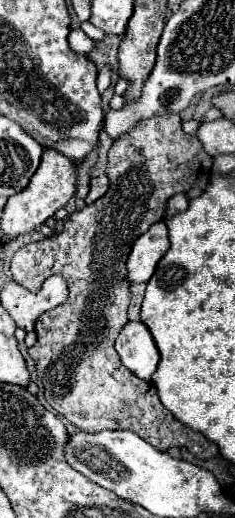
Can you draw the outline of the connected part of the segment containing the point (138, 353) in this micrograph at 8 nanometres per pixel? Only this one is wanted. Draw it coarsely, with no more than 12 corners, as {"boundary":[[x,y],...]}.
{"boundary":[[128,322],[116,352],[130,372],[152,380],[160,354],[142,322]]}

